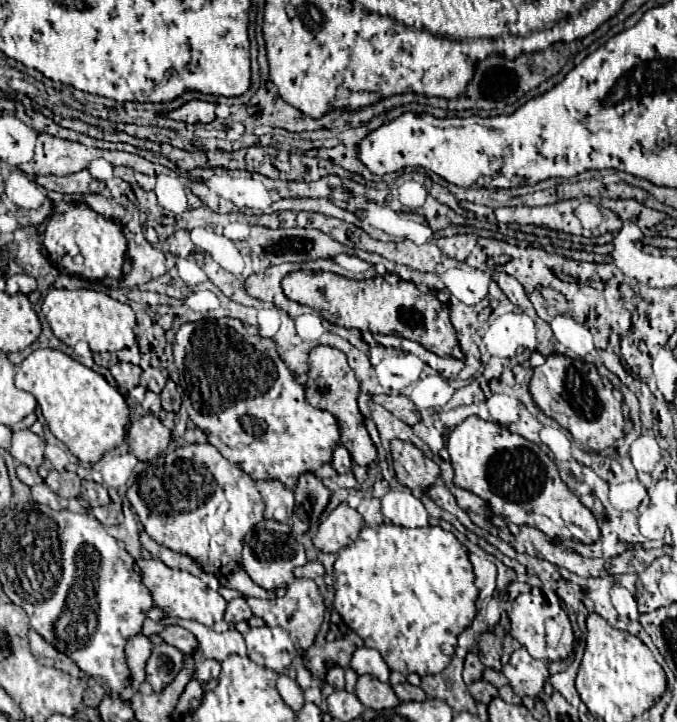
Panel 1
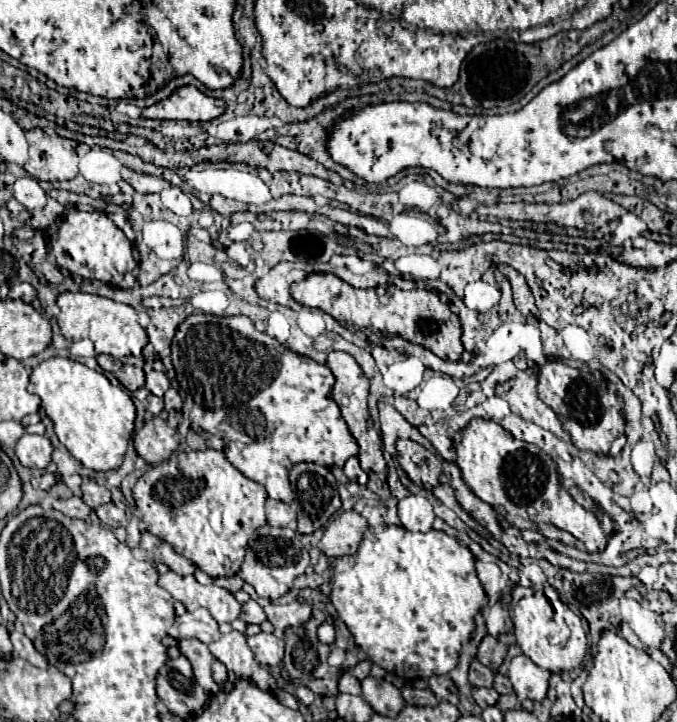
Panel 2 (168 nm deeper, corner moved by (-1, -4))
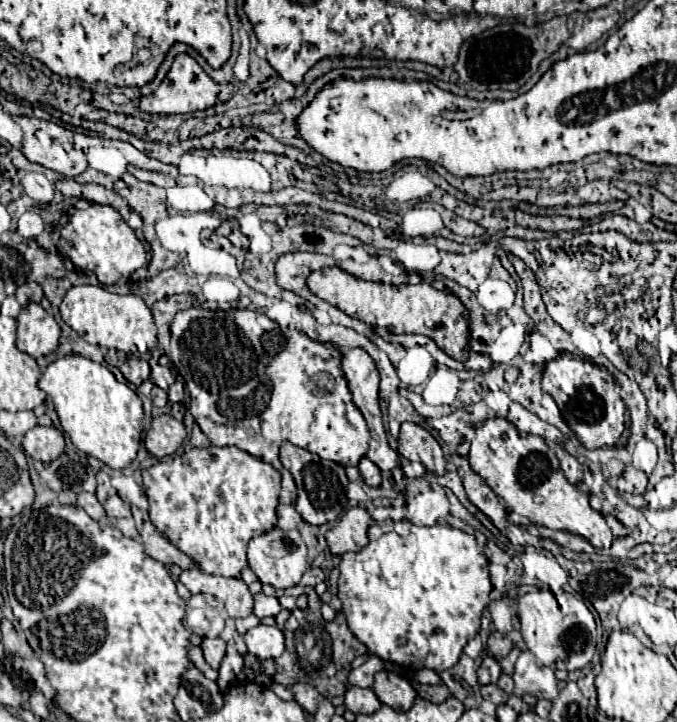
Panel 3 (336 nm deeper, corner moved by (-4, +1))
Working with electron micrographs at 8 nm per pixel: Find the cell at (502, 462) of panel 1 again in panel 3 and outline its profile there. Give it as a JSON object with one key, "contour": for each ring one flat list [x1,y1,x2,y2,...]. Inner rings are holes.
{"contour":[[489,418,483,426,475,428,475,438,471,440,469,464,475,474,479,474,487,486,505,500,511,512,529,518,533,524,567,530,587,538,595,548,609,548,613,534,605,524,605,518,589,506,589,496,577,486,569,484,559,468,555,452,543,442,543,438,533,434,521,434,505,418]]}

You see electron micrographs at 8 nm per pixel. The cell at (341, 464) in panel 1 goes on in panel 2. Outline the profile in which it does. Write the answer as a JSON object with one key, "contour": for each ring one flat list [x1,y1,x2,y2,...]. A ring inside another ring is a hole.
{"contour":[[350,457,350,459,346,461,344,473,346,473,346,477,348,477,352,483,358,483,358,485,366,485,366,481,368,481,368,475,360,469,360,463,358,463,356,457]]}

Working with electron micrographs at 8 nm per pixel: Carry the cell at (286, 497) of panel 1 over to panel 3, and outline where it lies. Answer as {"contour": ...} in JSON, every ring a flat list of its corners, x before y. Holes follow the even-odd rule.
{"contour":[[285,504,277,506,277,518,279,518,277,526,283,530,291,530,301,522,301,514,295,510,295,506,285,506]]}

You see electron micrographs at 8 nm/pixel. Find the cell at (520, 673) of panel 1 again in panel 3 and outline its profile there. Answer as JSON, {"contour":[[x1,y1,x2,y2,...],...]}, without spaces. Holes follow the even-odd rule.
{"contour":[[529,650,521,652,521,656,517,658,513,680,515,680,517,696,531,694,535,698,553,700,559,694,557,678,555,678,553,670,547,666,539,666,535,662,535,656]]}

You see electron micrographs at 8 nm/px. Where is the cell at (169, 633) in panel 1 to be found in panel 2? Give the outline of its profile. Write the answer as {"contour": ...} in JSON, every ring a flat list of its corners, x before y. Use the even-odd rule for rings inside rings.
{"contour":[[184,639,180,641,180,651,182,655,188,657,188,661,192,663,192,669,194,669,194,675,196,675,196,681,204,687,204,691,208,695,216,695,220,691,220,687,214,683,212,679,212,663,214,663,214,657,208,649,208,645,200,643,198,639]]}

